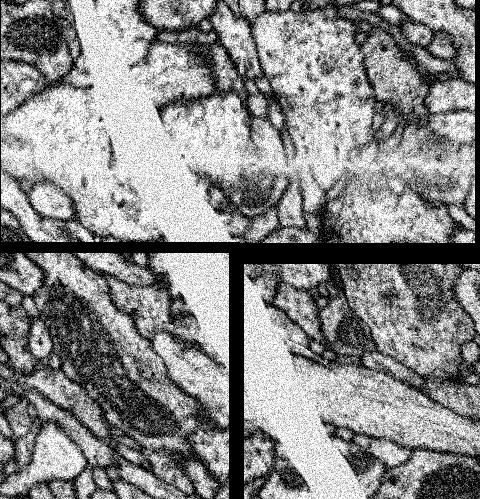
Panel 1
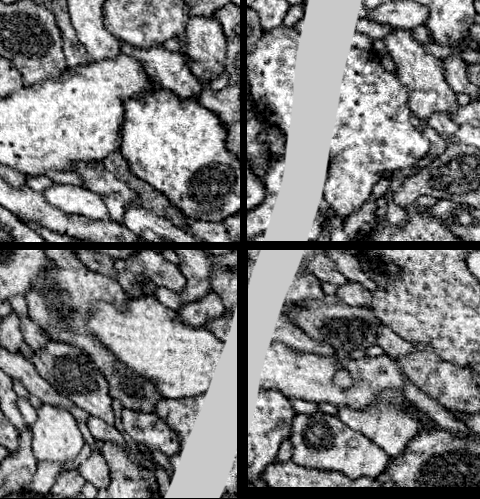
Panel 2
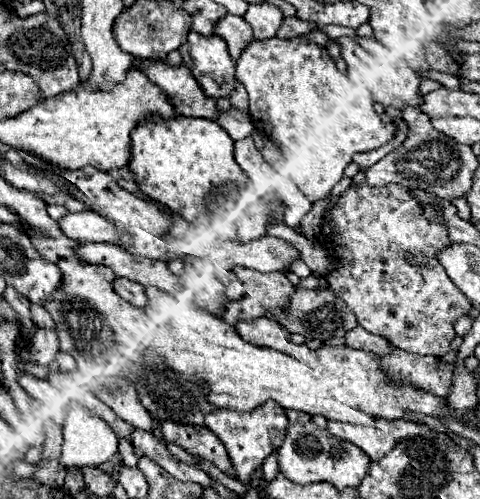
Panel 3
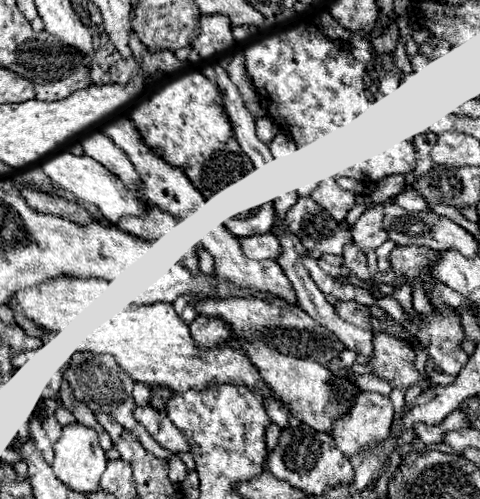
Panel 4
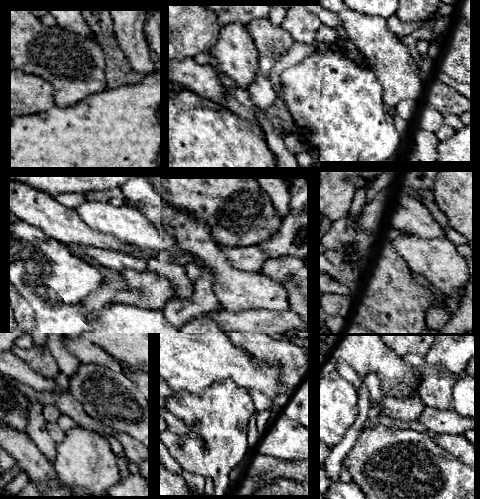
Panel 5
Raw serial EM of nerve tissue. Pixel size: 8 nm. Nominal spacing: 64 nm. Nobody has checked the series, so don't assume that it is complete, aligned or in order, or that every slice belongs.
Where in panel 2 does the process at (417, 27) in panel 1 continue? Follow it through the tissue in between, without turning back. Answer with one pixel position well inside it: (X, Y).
(455, 68)

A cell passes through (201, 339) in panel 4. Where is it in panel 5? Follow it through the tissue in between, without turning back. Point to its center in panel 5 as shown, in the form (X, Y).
(202, 332)

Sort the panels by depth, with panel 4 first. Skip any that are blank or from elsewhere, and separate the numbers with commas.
4, 5, 2, 3, 1

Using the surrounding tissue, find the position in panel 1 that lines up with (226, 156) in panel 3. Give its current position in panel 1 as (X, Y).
(246, 132)

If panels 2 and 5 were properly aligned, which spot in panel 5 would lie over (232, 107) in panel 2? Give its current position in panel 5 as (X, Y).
(278, 126)

